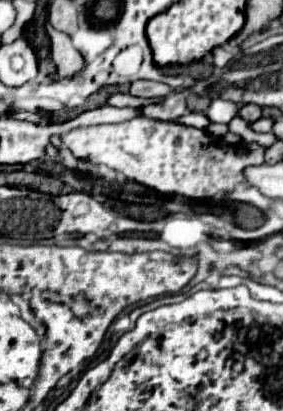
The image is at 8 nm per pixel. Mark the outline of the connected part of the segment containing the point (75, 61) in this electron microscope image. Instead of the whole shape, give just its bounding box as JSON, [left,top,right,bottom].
[45,22,85,78]

